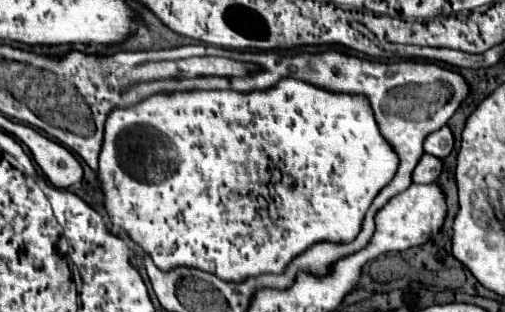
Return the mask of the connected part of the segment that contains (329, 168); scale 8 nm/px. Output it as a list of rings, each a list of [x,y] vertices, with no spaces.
[[[283,78],[275,88],[265,92],[237,94],[233,90],[223,90],[223,92],[215,90],[215,92],[155,94],[133,108],[113,110],[105,124],[105,140],[99,156],[99,180],[103,184],[105,208],[111,222],[119,228],[125,228],[133,244],[137,244],[143,252],[151,254],[157,268],[169,270],[175,266],[189,266],[207,270],[227,282],[243,282],[247,276],[257,276],[263,272],[281,274],[283,268],[293,260],[293,256],[297,256],[315,242],[353,240],[361,228],[363,216],[371,200],[383,186],[391,182],[397,166],[399,158],[391,150],[391,146],[387,146],[387,142],[383,140],[375,124],[373,112],[363,96],[335,94],[295,78]]]

